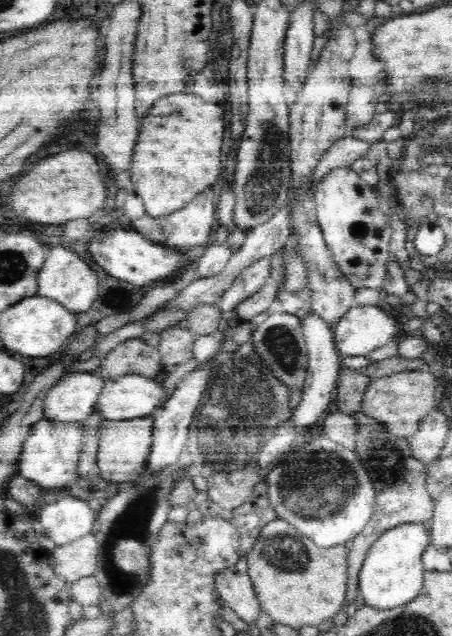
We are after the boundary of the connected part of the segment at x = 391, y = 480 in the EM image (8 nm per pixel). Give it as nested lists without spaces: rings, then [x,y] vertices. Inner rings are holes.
[[[362,411],[352,416],[358,423],[355,452],[373,482],[375,509],[362,533],[356,535],[349,544],[344,609],[357,597],[358,574],[369,548],[376,542],[376,539],[380,538],[386,530],[400,526],[400,524],[425,524],[426,521],[431,521],[435,507],[434,499],[427,491],[427,466],[414,459],[408,440],[388,432],[383,424]]]

